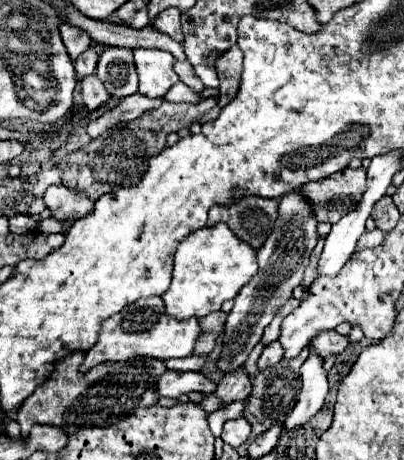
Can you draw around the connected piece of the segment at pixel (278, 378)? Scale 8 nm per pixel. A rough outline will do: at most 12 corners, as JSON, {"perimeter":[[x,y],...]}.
{"perimeter":[[310,349],[258,373],[244,417],[260,435],[282,425]]}

